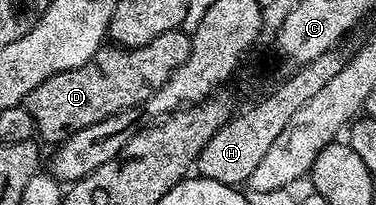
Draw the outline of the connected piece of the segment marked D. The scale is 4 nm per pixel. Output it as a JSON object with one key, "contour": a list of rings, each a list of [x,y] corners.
{"contour":[[[173,29],[135,49],[103,47],[87,65],[72,71],[60,71],[44,79],[44,83],[29,93],[24,102],[28,115],[34,120],[37,136],[43,142],[61,143],[76,131],[100,123],[100,119],[143,105],[153,93],[160,91],[160,87],[164,87],[164,83],[168,83],[180,63],[188,59],[190,39],[189,32]]]}

